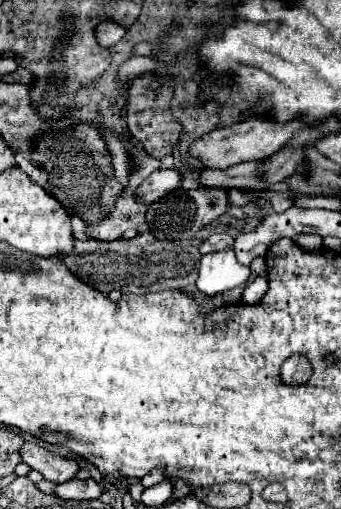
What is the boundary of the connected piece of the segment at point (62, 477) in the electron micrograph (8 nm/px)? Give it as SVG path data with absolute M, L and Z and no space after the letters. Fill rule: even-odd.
M25 443L19 453L23 457L23 463L27 463L31 469L37 469L51 483L71 481L79 473L77 461L55 455L49 447L39 447L39 445L33 445L33 443Z

